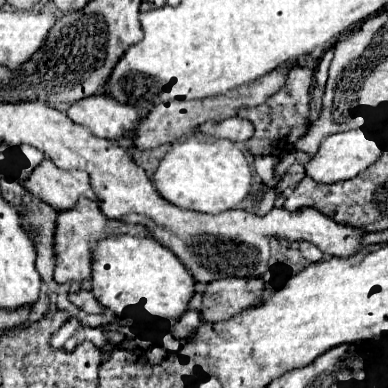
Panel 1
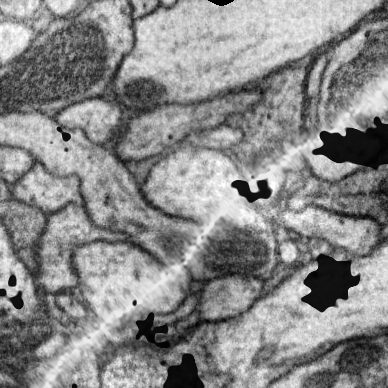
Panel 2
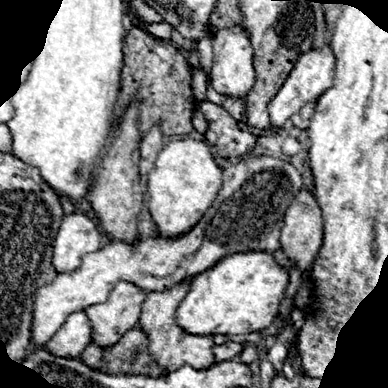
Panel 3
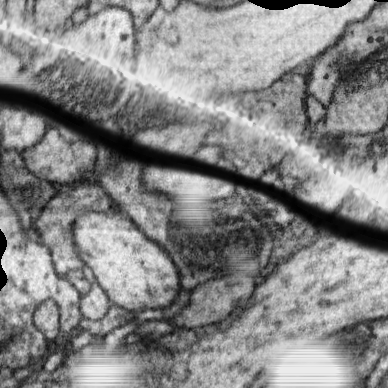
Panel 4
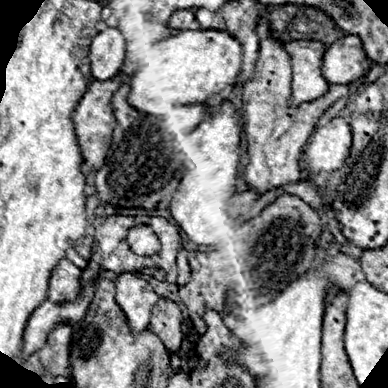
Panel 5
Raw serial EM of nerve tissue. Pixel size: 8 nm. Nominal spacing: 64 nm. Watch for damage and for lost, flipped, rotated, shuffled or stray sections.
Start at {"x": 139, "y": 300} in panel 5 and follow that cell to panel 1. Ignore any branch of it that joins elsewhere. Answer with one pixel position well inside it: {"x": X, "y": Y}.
{"x": 344, "y": 156}

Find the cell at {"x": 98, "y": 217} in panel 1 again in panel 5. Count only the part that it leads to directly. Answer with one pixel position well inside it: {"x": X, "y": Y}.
{"x": 238, "y": 18}

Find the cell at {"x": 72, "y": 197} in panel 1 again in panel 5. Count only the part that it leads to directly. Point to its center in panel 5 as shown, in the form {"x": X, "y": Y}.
{"x": 306, "y": 56}

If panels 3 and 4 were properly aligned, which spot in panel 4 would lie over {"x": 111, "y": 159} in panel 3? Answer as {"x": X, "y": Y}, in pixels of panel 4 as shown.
{"x": 186, "y": 127}

